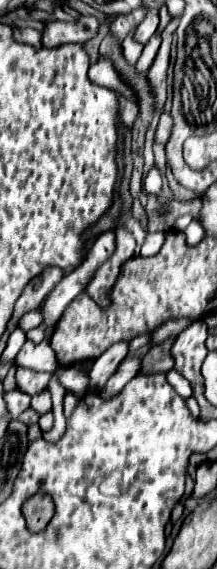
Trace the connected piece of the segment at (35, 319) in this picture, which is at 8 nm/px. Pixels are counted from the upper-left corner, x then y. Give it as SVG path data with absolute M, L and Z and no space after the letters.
M31 310L31 312L27 312L21 320L19 320L19 326L21 326L21 330L25 330L25 332L29 332L31 328L35 328L35 326L39 326L41 324L41 312L39 310Z

